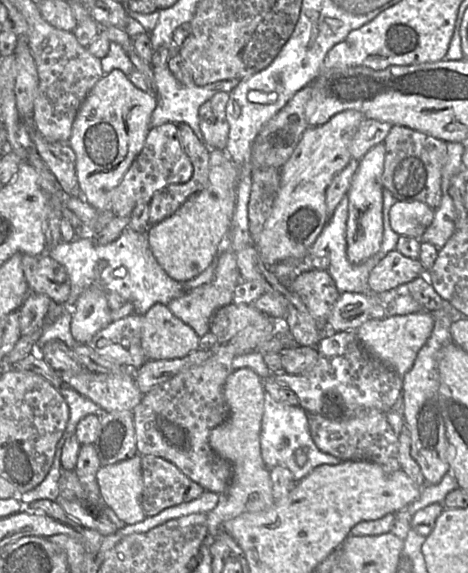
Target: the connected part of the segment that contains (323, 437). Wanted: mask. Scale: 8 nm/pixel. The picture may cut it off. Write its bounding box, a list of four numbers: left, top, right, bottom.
[307,408,400,473]

